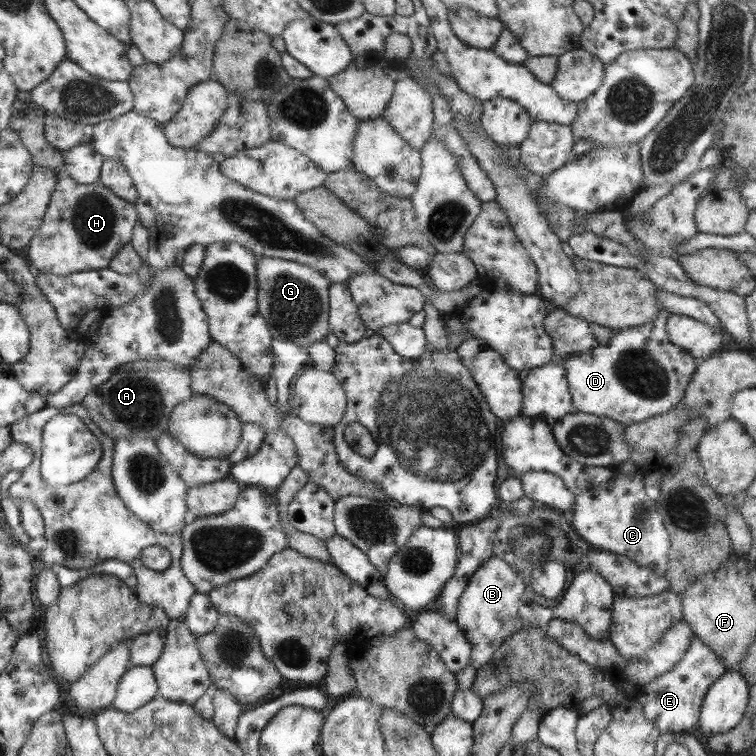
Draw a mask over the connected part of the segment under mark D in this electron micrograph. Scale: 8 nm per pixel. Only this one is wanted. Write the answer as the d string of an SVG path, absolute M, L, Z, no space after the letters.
M661 308L650 322L619 329L610 335L610 342L590 351L586 350L570 355L562 363L562 366L566 369L573 409L599 417L611 418L626 427L672 410L686 396L688 383L695 373L698 361L670 342L666 330L668 316L670 316L670 312Z

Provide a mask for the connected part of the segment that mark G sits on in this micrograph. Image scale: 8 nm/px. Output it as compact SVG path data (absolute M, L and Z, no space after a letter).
M256 256L257 305L274 339L288 341L308 348L314 342L325 340L329 330L329 283L307 264Z

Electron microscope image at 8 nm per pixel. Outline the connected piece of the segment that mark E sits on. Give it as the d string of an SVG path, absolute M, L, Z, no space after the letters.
M694 633L684 656L675 667L639 688L635 699L642 705L644 716L656 725L661 734L694 733L706 690L726 671L720 657Z

